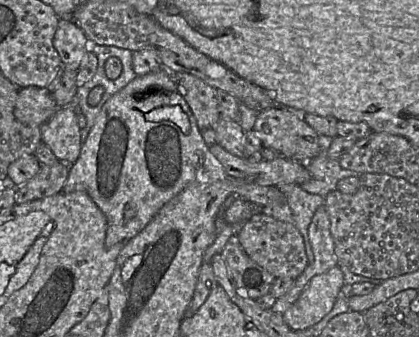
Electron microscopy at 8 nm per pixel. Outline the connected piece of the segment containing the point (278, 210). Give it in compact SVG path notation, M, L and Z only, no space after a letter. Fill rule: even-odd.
M278 184L277 187L284 193L286 202L273 205L272 208L262 208L262 213L294 225L303 236L304 242L311 244L309 225L317 209L325 206L325 197L308 193L296 184Z

